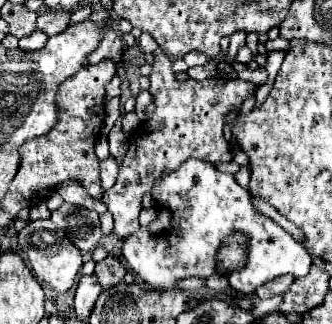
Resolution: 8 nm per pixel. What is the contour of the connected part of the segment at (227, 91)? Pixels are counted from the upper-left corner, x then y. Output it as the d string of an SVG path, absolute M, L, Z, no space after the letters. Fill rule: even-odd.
M155 53L153 73L149 79L151 79L149 93L153 95L155 113L151 115L149 121L139 125L139 129L127 137L127 153L121 161L119 177L115 185L103 193L103 203L113 215L115 221L113 233L117 237L127 237L137 229L141 199L149 191L149 185L153 183L153 177L157 177L157 173L163 173L165 169L175 169L177 165L181 165L181 161L189 157L213 165L233 161L233 151L223 135L225 119L231 111L241 109L243 101L253 97L253 93L257 91L255 83L241 79L215 77L205 81L195 79L179 81L175 79L171 59L165 53Z

